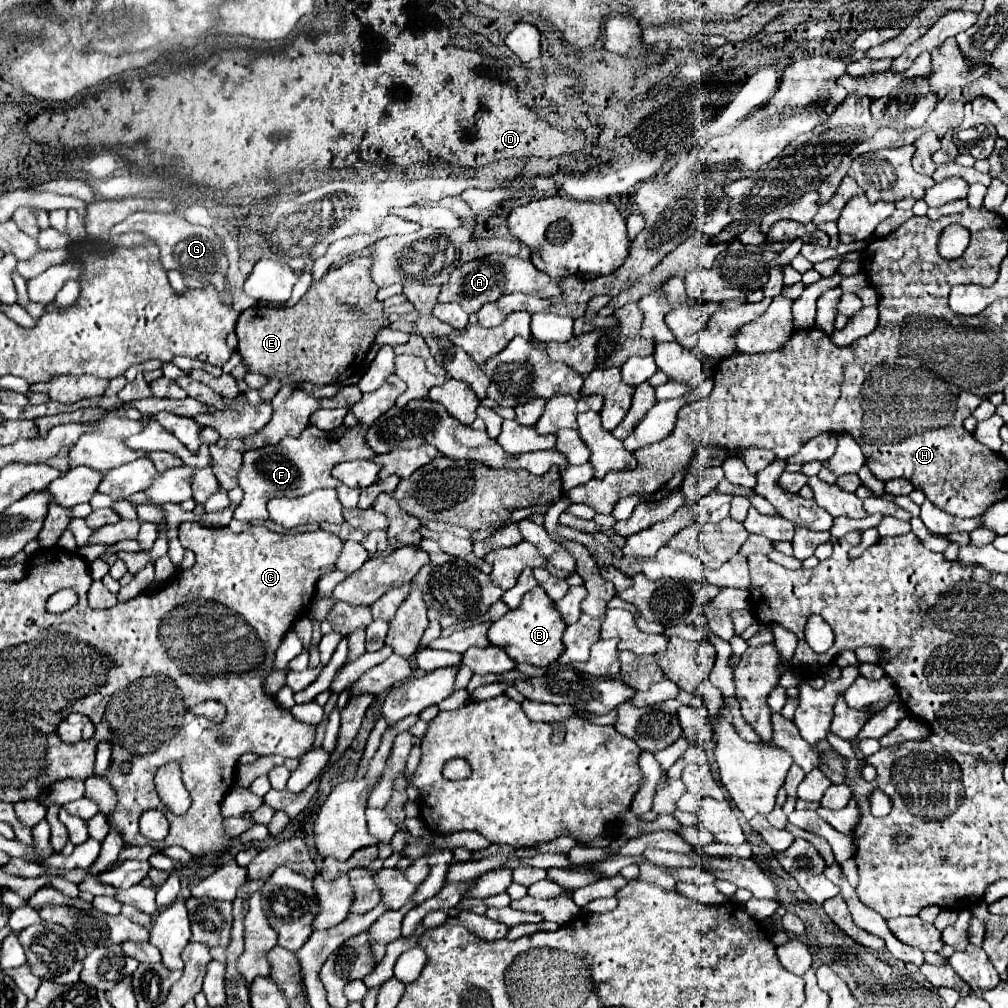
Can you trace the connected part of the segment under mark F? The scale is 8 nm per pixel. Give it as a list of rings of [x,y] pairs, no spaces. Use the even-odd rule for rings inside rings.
[[[313,425],[305,427],[299,437],[285,437],[279,445],[267,445],[243,453],[243,465],[237,473],[239,487],[243,489],[243,501],[235,509],[233,517],[239,521],[267,519],[267,501],[273,497],[299,497],[321,487],[339,487],[341,481],[331,477],[331,469],[343,461],[373,459],[375,453],[365,445],[365,427],[345,427],[335,431],[321,431]]]

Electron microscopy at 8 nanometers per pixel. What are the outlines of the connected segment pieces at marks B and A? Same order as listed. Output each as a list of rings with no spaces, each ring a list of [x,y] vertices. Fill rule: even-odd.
[[[535,587],[529,593],[525,593],[521,605],[517,611],[509,611],[501,619],[497,619],[489,627],[489,643],[495,647],[505,649],[505,653],[515,661],[515,663],[529,663],[535,667],[547,667],[559,655],[563,653],[563,631],[565,631],[565,621],[561,619],[559,611],[555,609],[555,603],[547,597],[543,587]]]
[[[493,253],[489,257],[481,257],[481,259],[459,265],[451,273],[449,283],[445,283],[441,287],[439,301],[441,303],[459,303],[471,315],[471,313],[477,313],[485,303],[497,301],[499,297],[509,295],[509,293],[517,293],[517,291],[527,293],[527,295],[535,295],[535,297],[543,297],[543,299],[557,297],[561,293],[559,285],[549,275],[537,271],[531,261]]]

